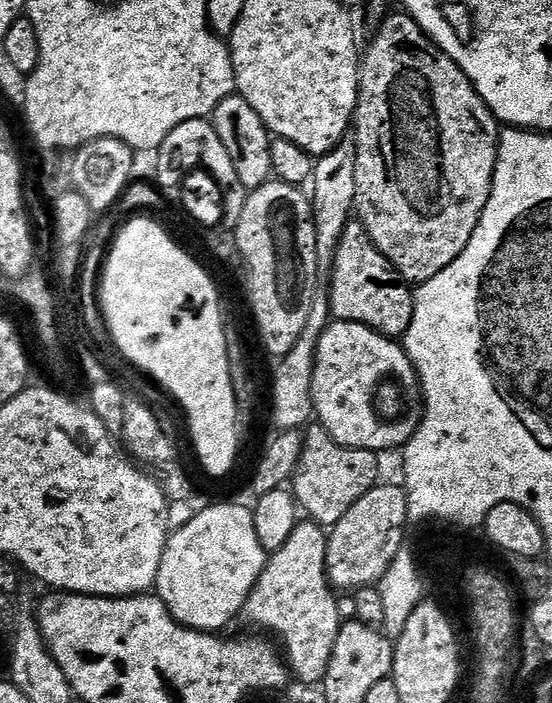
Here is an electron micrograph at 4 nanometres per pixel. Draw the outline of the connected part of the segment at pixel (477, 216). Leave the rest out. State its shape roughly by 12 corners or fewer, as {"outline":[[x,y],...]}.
{"outline":[[407,14],[362,60],[368,237],[419,286],[466,250],[501,121]]}

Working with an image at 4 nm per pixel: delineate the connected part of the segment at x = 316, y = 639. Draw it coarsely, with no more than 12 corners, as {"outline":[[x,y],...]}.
{"outline":[[297,523],[242,616],[295,679],[328,673],[342,621],[329,537]]}

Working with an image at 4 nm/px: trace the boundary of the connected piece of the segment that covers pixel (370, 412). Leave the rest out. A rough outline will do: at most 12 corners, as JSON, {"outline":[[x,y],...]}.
{"outline":[[329,323],[312,398],[323,431],[382,454],[413,425],[376,412],[380,384],[412,376],[395,339]]}

